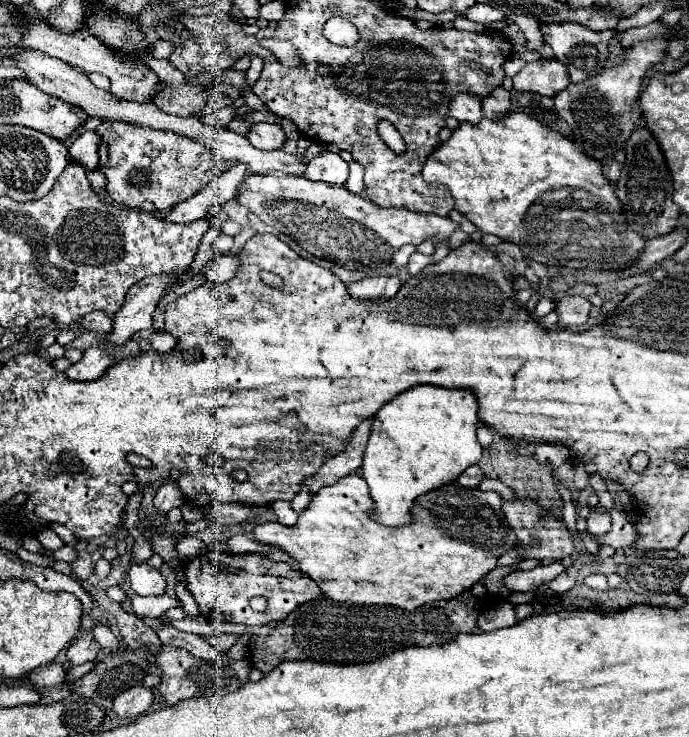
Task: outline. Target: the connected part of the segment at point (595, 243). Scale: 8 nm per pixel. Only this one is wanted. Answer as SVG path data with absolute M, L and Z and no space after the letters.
M508 114L504 116L504 120L500 122L492 122L488 118L482 118L482 122L478 126L472 124L460 124L458 130L452 132L450 140L444 142L434 156L430 156L422 168L422 176L426 182L440 182L446 184L452 192L452 198L456 200L456 210L466 216L480 232L486 234L496 234L498 238L502 238L504 242L512 242L516 244L522 254L532 260L532 262L540 262L544 266L564 266L564 268L584 268L584 270L594 270L594 272L604 272L604 270L622 270L622 264L634 264L636 256L640 254L640 250L646 246L648 240L644 240L638 232L628 228L628 222L624 218L624 210L622 204L616 196L616 184L610 182L604 172L602 172L602 164L592 160L590 156L586 156L584 152L580 152L572 140L568 140L566 136L542 126L538 120L530 118L528 114Z

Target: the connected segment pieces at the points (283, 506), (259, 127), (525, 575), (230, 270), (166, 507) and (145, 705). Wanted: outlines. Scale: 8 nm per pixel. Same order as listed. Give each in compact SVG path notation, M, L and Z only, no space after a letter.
M278 500L276 504L272 504L272 510L276 512L278 522L280 522L282 526L296 526L296 522L298 522L298 514L290 508L290 502L282 502L282 500Z
M254 124L248 140L254 144L254 148L262 150L282 150L286 144L286 134L280 124Z
M552 562L552 564L538 566L534 570L518 570L510 576L506 576L504 582L512 592L528 592L534 588L540 588L542 584L548 584L562 572L564 572L564 566L560 562Z
M230 252L230 254L218 254L216 258L208 260L202 266L200 274L204 274L204 278L214 284L222 284L222 282L232 280L238 268L240 268L240 258L238 258L238 254Z
M174 472L172 478L170 478L168 482L164 482L164 484L158 488L156 496L154 496L154 508L156 508L160 514L168 514L172 508L180 508L180 506L184 504L184 496L182 496L180 488L176 488L176 484L174 484L174 478L176 478L176 476L178 476L178 474Z
M134 686L116 696L114 700L114 712L120 718L138 718L150 710L154 702L154 696L148 688L144 686Z

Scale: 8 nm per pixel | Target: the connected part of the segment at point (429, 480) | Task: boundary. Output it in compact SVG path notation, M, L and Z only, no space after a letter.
M416 386L384 404L374 416L362 460L362 478L374 502L372 520L390 528L410 524L414 520L412 504L418 496L454 484L468 466L478 464L482 448L476 438L476 426L476 398L462 390Z

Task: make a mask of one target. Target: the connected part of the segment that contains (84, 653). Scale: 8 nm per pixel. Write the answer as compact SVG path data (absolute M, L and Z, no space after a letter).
M90 630L84 632L80 638L76 638L70 644L70 648L68 648L68 662L72 666L76 666L76 664L84 664L88 660L96 660L96 656L98 656L98 646L96 644L98 642L94 640L92 632Z

